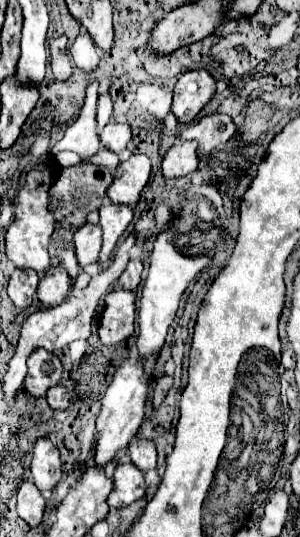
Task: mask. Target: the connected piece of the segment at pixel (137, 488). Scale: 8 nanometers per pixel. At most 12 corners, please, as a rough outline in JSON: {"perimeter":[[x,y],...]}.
{"perimeter":[[118,465],[108,505],[128,507],[146,495],[144,473]]}

